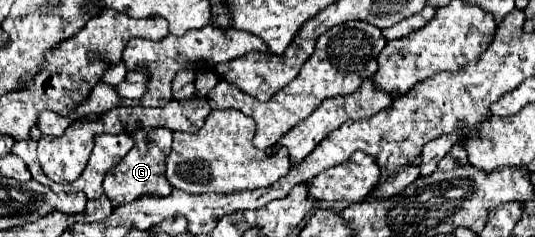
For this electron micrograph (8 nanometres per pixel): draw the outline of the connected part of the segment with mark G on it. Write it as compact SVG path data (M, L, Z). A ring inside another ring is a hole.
M139 129L137 133L133 133L135 147L123 157L119 165L115 165L107 173L103 181L105 195L109 197L113 207L123 205L127 201L135 201L135 197L143 197L143 193L159 197L167 197L167 193L171 193L173 185L165 177L165 159L167 153L171 151L171 137L173 133L169 129Z

